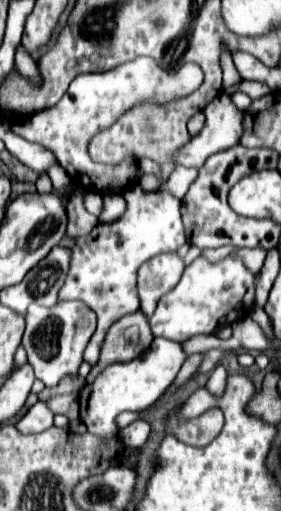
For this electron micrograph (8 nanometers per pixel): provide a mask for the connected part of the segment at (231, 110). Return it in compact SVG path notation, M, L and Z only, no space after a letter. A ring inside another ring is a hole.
M226 93L212 99L204 107L204 115L206 123L202 131L172 155L176 165L202 167L210 155L230 149L240 141L242 111L234 107Z

